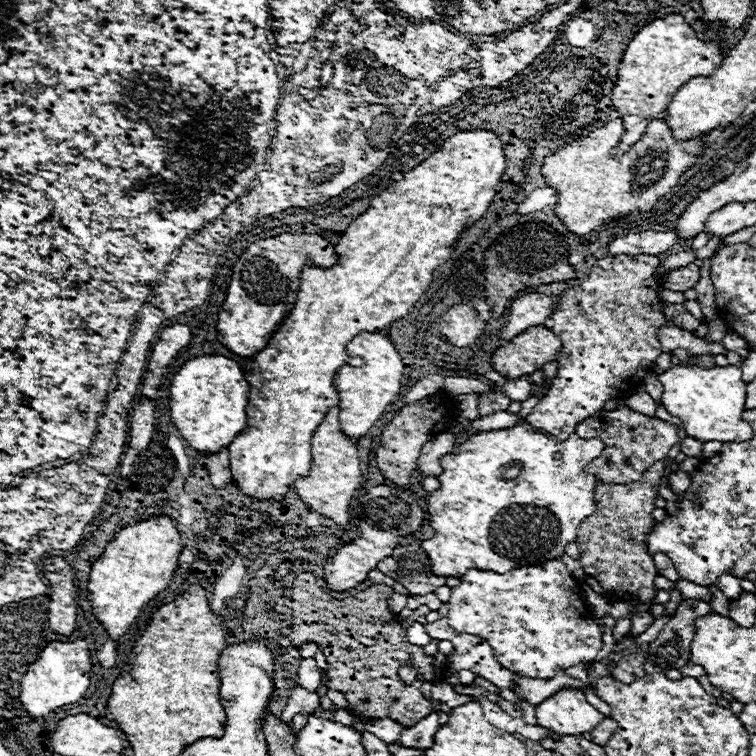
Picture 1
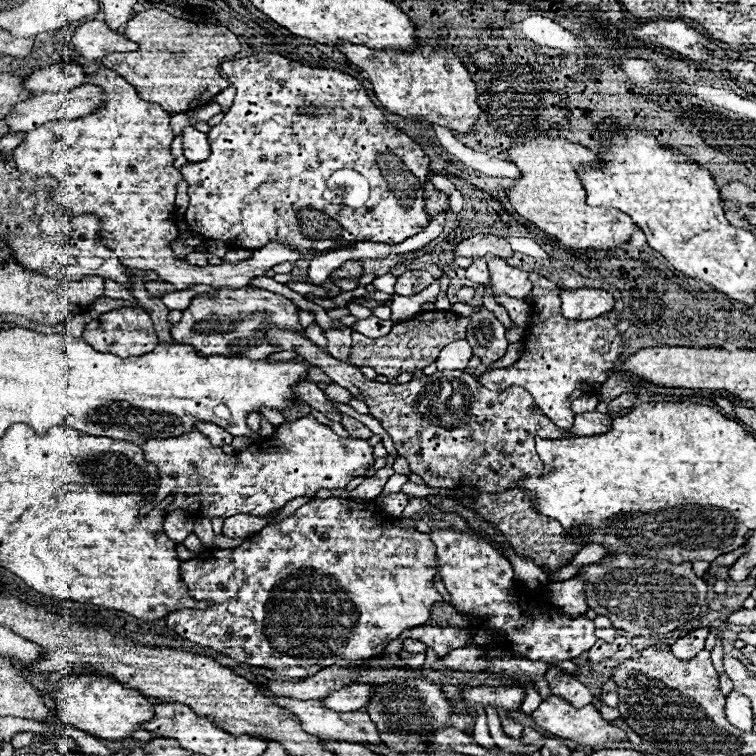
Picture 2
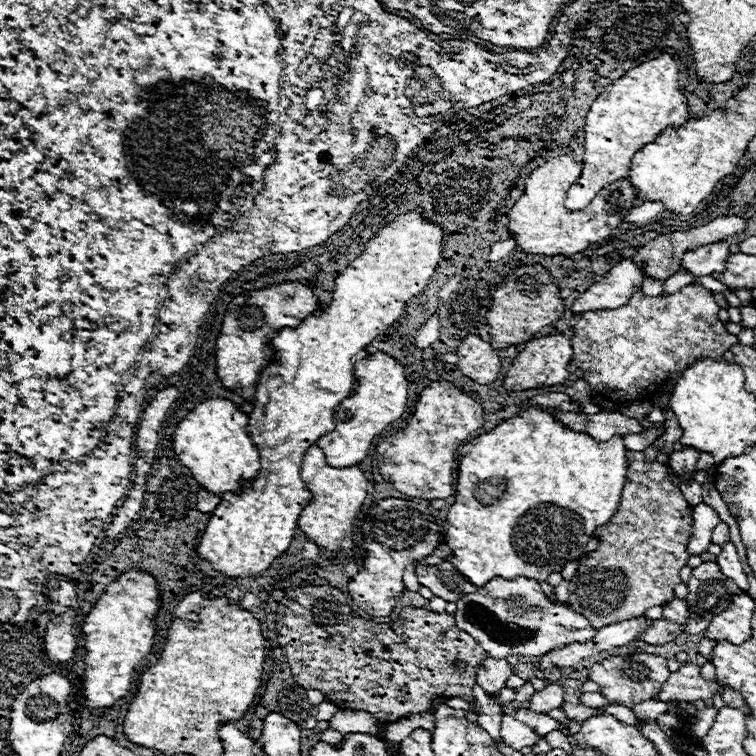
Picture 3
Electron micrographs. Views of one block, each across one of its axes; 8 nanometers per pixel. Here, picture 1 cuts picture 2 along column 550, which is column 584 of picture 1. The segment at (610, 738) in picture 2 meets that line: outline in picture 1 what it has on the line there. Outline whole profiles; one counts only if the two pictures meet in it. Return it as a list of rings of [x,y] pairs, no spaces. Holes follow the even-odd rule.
[[[560,690],[536,706],[536,718],[538,726],[550,728],[556,734],[578,736],[592,732],[604,720],[604,714],[588,704],[582,692]]]

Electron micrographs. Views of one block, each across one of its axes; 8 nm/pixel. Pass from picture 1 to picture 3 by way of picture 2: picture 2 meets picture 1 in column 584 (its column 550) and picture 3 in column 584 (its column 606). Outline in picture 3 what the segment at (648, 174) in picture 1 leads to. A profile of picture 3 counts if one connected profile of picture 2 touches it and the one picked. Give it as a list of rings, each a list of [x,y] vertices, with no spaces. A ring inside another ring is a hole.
[[[558,156],[544,162],[528,176],[524,184],[524,196],[508,212],[508,230],[516,238],[516,246],[524,254],[540,254],[548,258],[562,254],[570,258],[578,252],[584,252],[592,242],[604,240],[610,234],[610,230],[616,228],[622,222],[622,218],[636,206],[636,190],[630,186],[628,180],[618,180],[604,188],[584,210],[568,212],[564,200],[580,172],[582,164],[574,162],[568,156]]]

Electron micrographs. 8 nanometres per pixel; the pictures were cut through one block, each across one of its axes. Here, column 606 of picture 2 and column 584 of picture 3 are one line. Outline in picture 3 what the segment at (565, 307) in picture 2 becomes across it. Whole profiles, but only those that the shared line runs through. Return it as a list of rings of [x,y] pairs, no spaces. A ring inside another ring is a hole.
[[[632,258],[618,262],[600,282],[592,284],[580,298],[574,302],[572,312],[594,312],[594,310],[614,310],[628,302],[628,298],[642,288],[644,270],[636,266]]]

